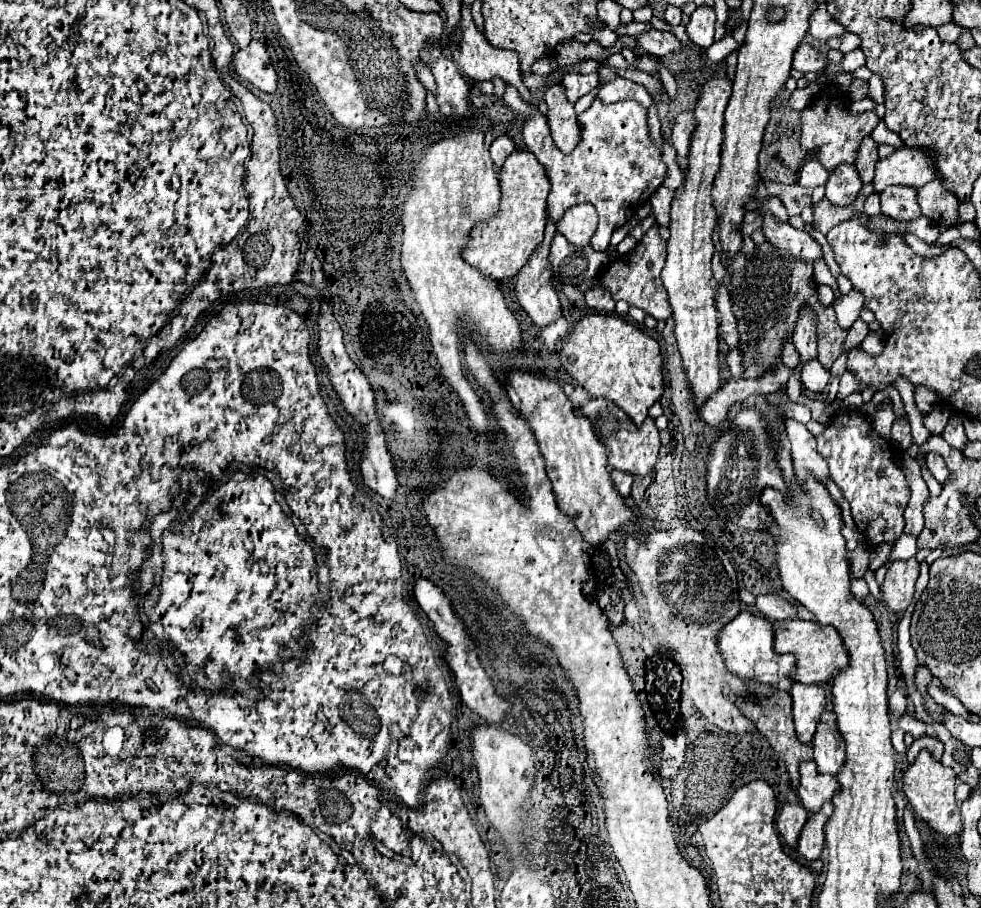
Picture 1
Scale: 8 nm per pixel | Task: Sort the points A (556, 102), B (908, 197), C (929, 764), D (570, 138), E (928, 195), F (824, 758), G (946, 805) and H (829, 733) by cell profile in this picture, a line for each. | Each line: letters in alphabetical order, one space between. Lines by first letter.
A D
B
C G
E
F H

